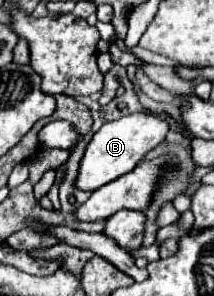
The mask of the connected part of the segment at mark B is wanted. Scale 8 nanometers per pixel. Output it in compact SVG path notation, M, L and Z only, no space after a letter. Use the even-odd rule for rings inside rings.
M129 114L123 116L115 122L107 122L99 128L99 132L93 134L91 142L85 148L85 154L79 162L79 174L75 178L75 186L79 190L87 190L93 192L101 186L105 186L107 182L131 172L149 150L153 150L159 142L165 140L165 134L169 130L167 120L153 116L153 114Z

